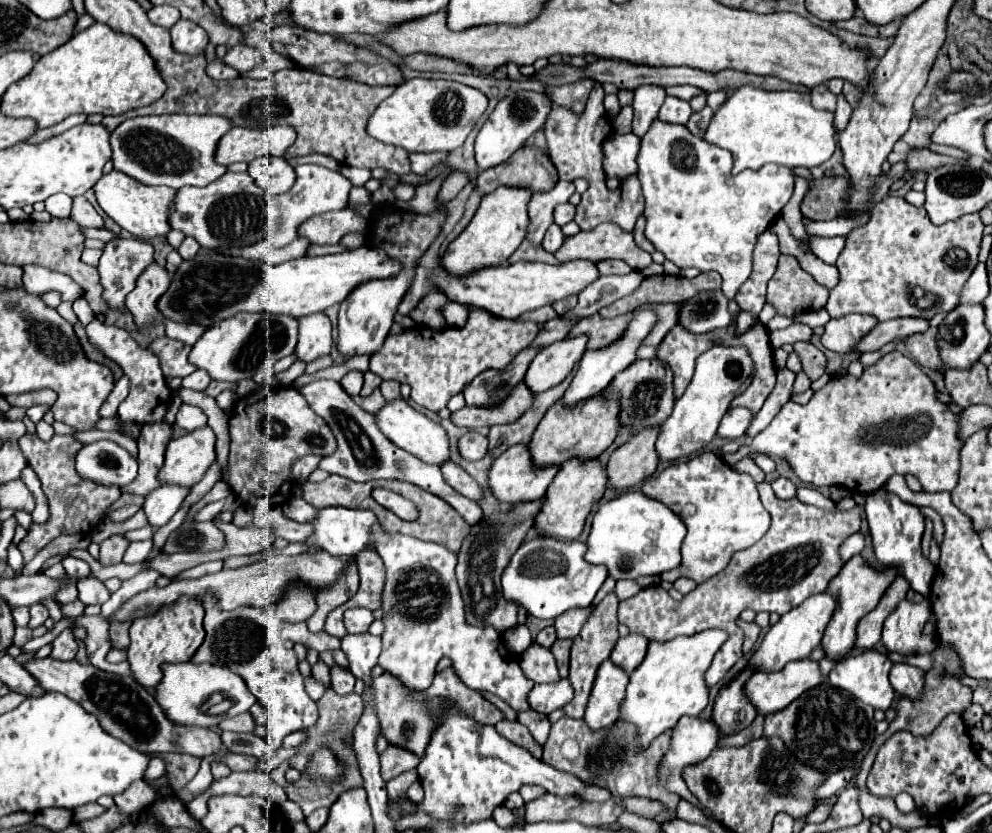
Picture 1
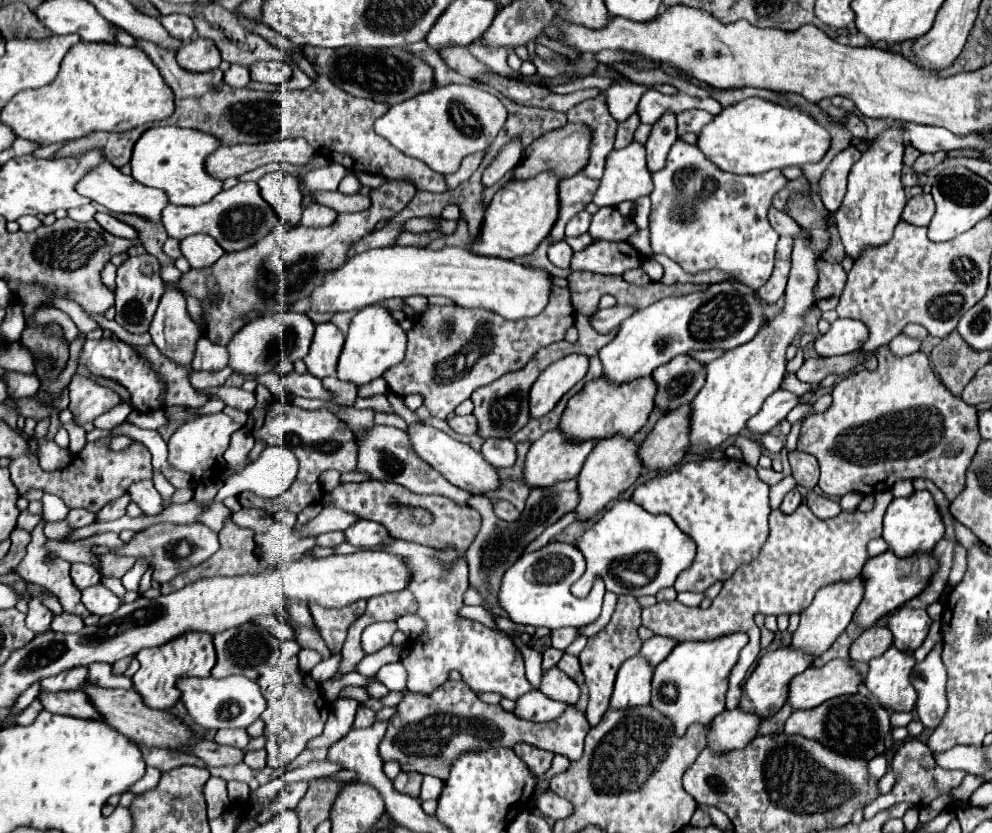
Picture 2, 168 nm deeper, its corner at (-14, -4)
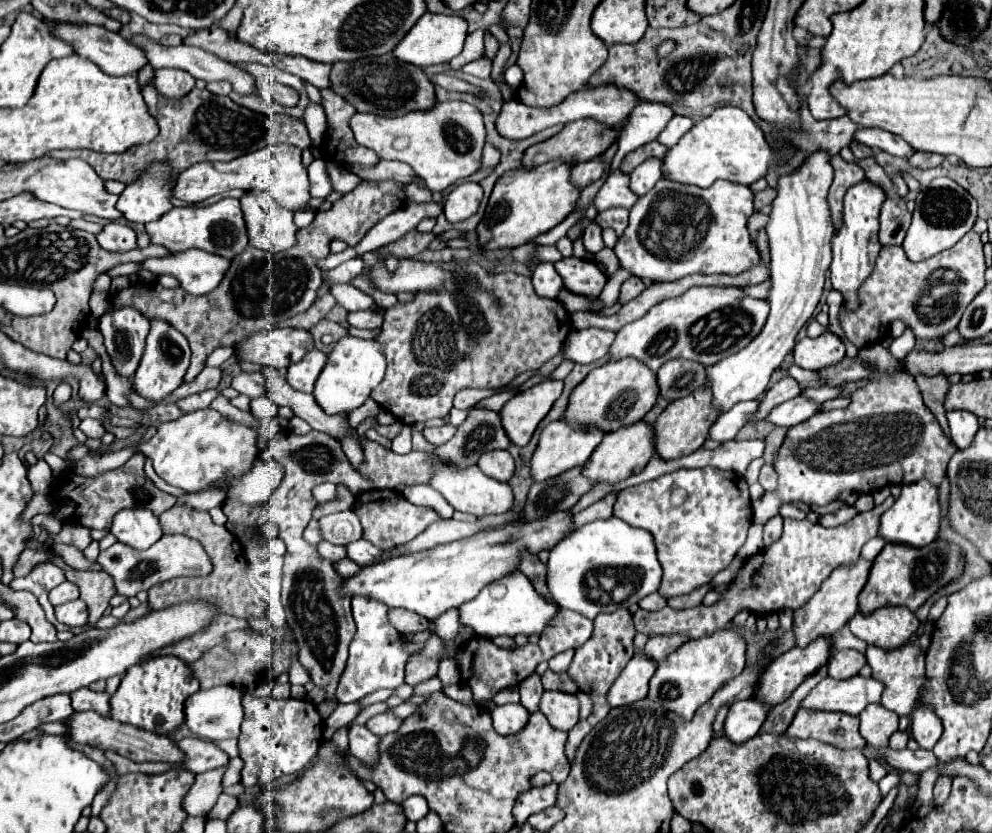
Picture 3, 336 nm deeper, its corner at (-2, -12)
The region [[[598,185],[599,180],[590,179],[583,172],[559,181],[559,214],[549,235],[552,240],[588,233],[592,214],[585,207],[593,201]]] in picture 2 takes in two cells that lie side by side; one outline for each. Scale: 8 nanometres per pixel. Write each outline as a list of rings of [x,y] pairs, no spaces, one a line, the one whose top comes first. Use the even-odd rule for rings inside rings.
[[[579,172],[576,176],[559,181],[559,214],[550,238],[555,241],[565,240],[565,227],[574,215],[585,211],[598,189],[599,180],[590,179]]]
[[[588,211],[574,215],[565,227],[565,237],[575,237],[588,233],[588,227],[592,221],[592,214]]]

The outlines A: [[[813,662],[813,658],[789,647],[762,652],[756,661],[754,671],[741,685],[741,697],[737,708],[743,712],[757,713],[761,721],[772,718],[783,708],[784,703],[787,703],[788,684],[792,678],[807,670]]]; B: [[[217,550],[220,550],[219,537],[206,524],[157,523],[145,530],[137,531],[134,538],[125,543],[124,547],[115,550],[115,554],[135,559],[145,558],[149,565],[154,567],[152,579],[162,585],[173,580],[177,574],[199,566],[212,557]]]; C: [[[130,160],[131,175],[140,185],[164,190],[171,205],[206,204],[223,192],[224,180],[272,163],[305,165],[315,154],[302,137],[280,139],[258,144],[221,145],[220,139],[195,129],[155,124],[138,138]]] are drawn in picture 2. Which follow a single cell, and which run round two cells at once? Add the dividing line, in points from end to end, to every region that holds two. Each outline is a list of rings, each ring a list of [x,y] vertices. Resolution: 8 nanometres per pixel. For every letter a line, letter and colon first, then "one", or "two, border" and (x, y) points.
A: one
B: one
C: two, border (221, 145), (207, 157), (204, 167), (214, 177), (218, 177), (223, 181)

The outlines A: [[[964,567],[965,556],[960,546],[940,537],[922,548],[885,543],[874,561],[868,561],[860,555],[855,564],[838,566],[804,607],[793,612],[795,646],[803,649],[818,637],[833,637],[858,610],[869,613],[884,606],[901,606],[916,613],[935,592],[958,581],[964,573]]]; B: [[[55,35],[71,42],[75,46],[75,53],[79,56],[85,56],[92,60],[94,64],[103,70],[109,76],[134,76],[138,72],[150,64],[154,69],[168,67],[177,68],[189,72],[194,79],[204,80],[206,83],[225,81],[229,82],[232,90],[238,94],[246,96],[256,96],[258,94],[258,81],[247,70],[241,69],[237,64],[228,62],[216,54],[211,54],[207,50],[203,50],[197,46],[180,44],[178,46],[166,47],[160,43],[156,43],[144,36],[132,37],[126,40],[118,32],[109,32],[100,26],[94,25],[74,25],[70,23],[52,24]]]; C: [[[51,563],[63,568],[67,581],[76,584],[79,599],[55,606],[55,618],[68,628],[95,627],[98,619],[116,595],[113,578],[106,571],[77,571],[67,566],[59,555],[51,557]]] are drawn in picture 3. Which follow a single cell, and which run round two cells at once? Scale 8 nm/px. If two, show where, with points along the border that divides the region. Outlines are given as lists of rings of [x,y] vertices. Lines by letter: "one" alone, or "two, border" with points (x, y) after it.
A: two, border (873, 561), (867, 579), (858, 594), (859, 609)
B: two, border (130, 41), (143, 51), (149, 63)
C: two, border (79, 599), (82, 600), (87, 609), (85, 626)

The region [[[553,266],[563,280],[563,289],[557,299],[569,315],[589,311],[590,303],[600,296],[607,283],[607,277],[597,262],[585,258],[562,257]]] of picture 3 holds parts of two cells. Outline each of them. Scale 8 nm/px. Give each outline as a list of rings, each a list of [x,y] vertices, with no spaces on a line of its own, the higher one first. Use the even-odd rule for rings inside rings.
[[[562,257],[553,266],[563,280],[563,289],[572,294],[596,299],[607,283],[607,277],[599,269],[596,261]]]
[[[565,289],[561,290],[557,299],[563,304],[569,315],[573,314],[573,312],[589,311],[590,303],[593,300],[593,298],[572,294],[569,290]]]

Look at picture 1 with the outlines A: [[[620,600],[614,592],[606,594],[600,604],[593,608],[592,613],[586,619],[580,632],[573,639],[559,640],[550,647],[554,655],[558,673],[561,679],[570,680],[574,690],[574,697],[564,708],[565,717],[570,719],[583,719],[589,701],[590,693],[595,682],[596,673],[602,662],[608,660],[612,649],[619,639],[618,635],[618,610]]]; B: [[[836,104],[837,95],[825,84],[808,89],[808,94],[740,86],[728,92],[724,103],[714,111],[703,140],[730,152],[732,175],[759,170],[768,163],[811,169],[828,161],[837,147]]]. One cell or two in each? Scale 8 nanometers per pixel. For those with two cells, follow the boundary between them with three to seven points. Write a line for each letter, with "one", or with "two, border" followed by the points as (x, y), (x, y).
A: two, border (572, 639), (568, 662), (568, 678)
B: two, border (808, 93), (809, 103), (815, 109), (825, 109), (833, 113)

